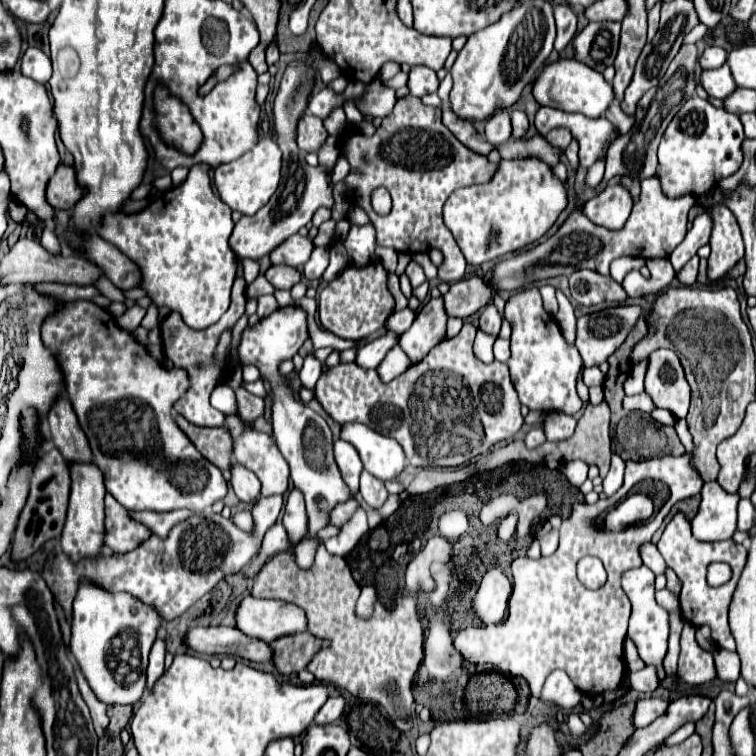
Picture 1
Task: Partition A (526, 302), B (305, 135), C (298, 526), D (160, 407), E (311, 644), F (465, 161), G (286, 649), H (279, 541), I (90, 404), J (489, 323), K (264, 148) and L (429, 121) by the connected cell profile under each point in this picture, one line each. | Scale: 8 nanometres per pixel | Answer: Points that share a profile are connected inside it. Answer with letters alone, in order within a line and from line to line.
A
B
C
D I
E G
F L
H
J
K

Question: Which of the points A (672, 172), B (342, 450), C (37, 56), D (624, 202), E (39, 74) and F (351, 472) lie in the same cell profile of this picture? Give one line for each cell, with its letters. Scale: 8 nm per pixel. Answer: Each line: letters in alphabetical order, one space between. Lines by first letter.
A
B F
C E
D

